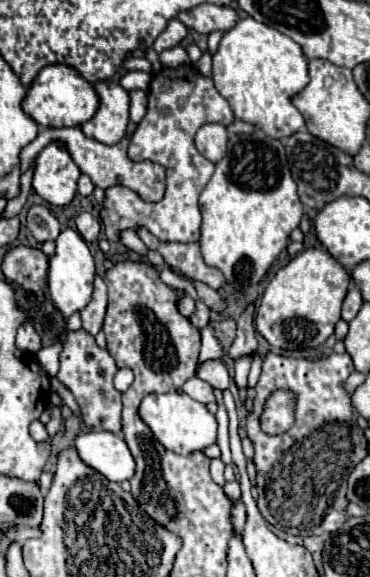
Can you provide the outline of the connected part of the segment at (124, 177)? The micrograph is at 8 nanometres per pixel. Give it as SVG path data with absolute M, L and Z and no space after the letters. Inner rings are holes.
M48 128L48 130L40 132L38 138L34 142L30 142L20 154L22 172L30 166L34 156L46 144L50 144L52 140L60 140L60 142L66 144L66 148L68 148L70 156L74 158L74 162L78 164L82 174L92 178L94 186L98 186L102 190L108 190L110 186L126 186L126 188L134 190L144 202L160 202L162 200L162 194L166 190L166 168L164 166L158 166L156 162L134 162L134 160L130 160L128 152L126 152L128 150L128 140L126 138L120 140L118 144L114 144L114 146L104 146L104 144L92 140L92 138L86 138L80 128L60 128L60 130Z

